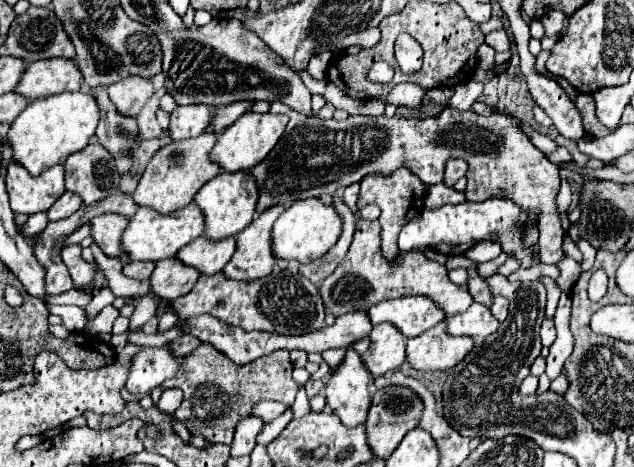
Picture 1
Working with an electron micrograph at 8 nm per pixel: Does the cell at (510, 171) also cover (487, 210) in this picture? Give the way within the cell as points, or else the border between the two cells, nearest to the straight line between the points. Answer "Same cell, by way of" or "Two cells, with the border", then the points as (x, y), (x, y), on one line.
Two cells, with the border (466, 200), (481, 202), (498, 196), (508, 197), (524, 208), (538, 212), (539, 220), (537, 227)

